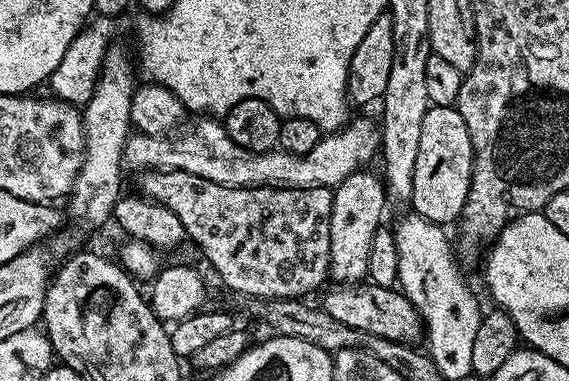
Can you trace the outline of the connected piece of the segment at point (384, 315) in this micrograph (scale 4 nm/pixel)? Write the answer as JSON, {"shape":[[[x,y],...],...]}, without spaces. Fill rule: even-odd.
{"shape":[[[340,281],[332,286],[336,287],[330,288],[331,286],[329,286],[323,292],[325,295],[322,308],[330,317],[334,317],[335,321],[341,322],[342,325],[350,326],[352,329],[364,330],[366,333],[376,334],[382,338],[399,340],[405,344],[415,344],[417,342],[415,339],[421,338],[422,324],[420,314],[416,312],[411,301],[404,296],[403,291],[390,287],[378,287],[368,281]]]}

